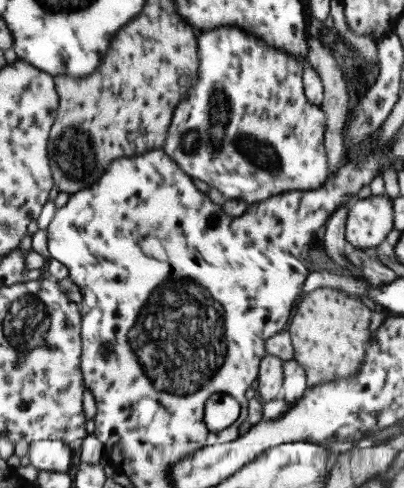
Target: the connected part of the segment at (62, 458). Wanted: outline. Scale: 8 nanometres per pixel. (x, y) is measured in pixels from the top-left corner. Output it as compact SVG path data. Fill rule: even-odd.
M49 439L28 443L29 464L38 471L69 472L71 449L64 442Z

